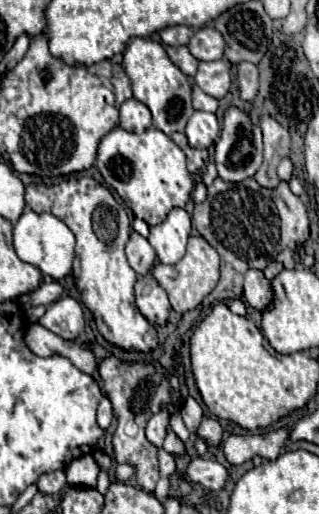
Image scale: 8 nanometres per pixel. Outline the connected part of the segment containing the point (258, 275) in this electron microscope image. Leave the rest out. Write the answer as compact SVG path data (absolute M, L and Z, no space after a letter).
M248 270L246 272L244 298L258 312L262 312L264 306L268 306L268 302L272 300L272 292L270 292L270 286L268 286L268 278L260 270Z

